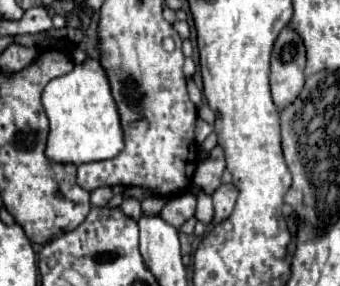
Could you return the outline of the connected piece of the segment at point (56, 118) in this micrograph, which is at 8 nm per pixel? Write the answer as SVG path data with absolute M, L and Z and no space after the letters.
M85 59L73 71L47 83L41 95L49 119L49 141L45 155L53 163L93 163L115 157L123 147L123 131L113 103L105 71L97 59Z

